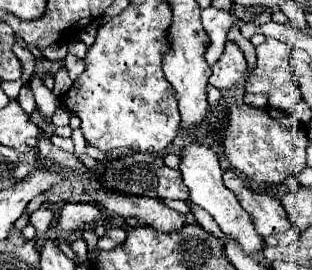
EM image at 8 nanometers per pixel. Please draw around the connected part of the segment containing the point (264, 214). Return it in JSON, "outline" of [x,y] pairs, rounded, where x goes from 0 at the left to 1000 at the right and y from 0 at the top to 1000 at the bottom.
{"outline":[[[718,622],[712,652],[718,652],[718,681],[756,719],[776,770],[795,778],[795,793],[808,793],[821,822],[821,852],[833,852],[846,881],[936,844],[936,830],[923,822],[923,800],[910,793],[910,763],[885,733],[859,726],[853,711],[808,704],[788,659],[756,644],[744,622]]]}

